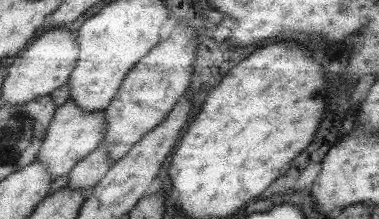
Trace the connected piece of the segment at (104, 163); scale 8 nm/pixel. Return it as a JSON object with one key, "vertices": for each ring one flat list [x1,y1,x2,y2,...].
{"vertices":[[100,145,74,168,74,171,69,175,71,179,68,186,72,187,74,191,80,191,80,189,91,190,110,169,112,165,110,158,112,157,110,157,108,149,104,145]]}

